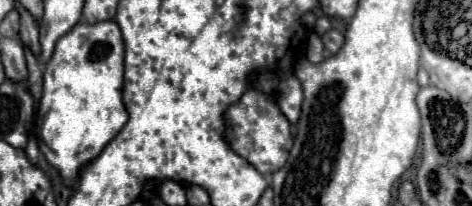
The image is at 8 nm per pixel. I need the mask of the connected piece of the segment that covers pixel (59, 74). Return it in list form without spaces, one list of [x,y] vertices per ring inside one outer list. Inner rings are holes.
[[[102,20],[96,24],[78,22],[68,34],[64,34],[54,48],[52,58],[44,70],[44,90],[38,108],[36,138],[40,152],[48,164],[60,170],[60,176],[70,186],[78,178],[78,168],[86,160],[94,160],[98,152],[122,130],[126,124],[126,108],[122,108],[122,34],[114,20]]]

